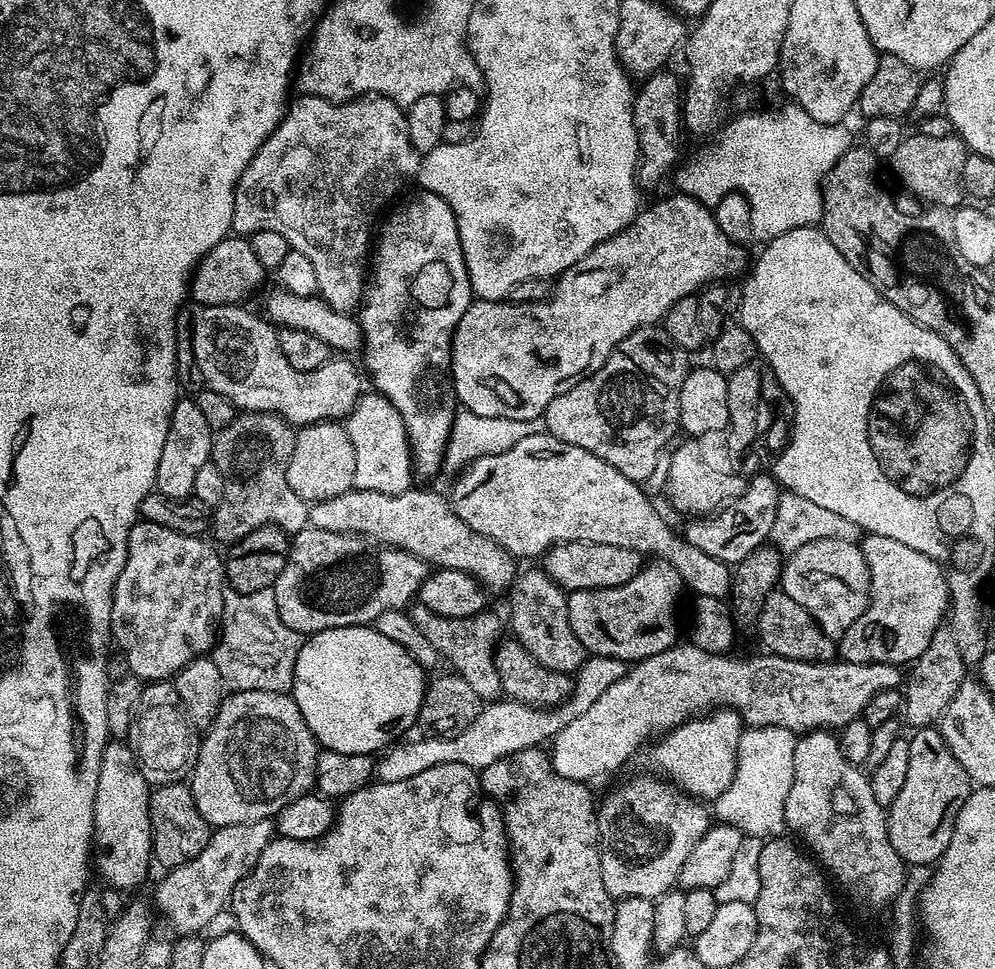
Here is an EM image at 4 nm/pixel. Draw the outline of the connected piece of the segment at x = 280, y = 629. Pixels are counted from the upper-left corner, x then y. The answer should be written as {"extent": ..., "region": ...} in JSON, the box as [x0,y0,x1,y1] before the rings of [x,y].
{"extent":[210,590,302,692],"region":[[[231,590],[225,591],[224,613],[210,659],[229,689],[237,692],[288,692],[302,643],[301,633],[290,630],[290,626],[283,624],[275,610],[269,611],[268,620],[255,620],[252,617],[252,603],[253,597],[241,596]]]}

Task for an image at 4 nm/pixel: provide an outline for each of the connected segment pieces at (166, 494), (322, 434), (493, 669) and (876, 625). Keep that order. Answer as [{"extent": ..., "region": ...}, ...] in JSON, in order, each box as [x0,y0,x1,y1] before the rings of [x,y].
[{"extent":[155,398,214,500],"region":[[[181,398],[176,401],[166,446],[158,464],[155,491],[166,500],[186,500],[196,491],[198,474],[209,467],[212,456],[212,436],[214,430],[206,422],[199,403],[194,399]]]},{"extent":[284,422,352,502],"region":[[[321,422],[305,424],[296,432],[296,441],[284,469],[288,491],[305,502],[326,501],[345,491],[350,484],[350,476],[340,465],[340,452],[351,453],[352,440],[339,423]]]},{"extent":[419,610,502,701],"region":[[[488,610],[473,612],[470,616],[432,614],[427,618],[419,621],[420,633],[443,659],[445,656],[452,663],[451,671],[470,682],[470,690],[479,694],[481,701],[495,701],[502,692],[502,677],[496,665],[496,649],[501,639],[499,618],[491,616]]]},{"extent":[839,535,950,665],"region":[[[865,535],[862,551],[868,567],[868,602],[839,641],[839,655],[850,664],[911,665],[945,623],[950,608],[945,569],[916,548],[885,536]]]}]

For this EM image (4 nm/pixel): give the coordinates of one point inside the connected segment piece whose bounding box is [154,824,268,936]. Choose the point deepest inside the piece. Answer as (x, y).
(190, 896)

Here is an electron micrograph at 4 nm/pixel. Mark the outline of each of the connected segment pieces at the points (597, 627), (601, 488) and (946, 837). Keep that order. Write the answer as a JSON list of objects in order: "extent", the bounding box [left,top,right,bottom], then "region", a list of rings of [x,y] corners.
[{"extent":[567,563,685,662],"region":[[[645,563],[625,584],[612,588],[578,588],[567,593],[572,633],[592,656],[635,662],[662,654],[677,643],[676,603],[685,587],[674,566]]]},{"extent":[472,434,653,554],"region":[[[551,434],[526,437],[518,442],[516,452],[511,452],[510,449],[504,452],[504,460],[500,460],[500,464],[496,464],[496,472],[492,472],[492,480],[488,480],[488,484],[484,484],[480,492],[476,492],[476,520],[472,520],[472,528],[496,544],[501,544],[509,554],[517,554],[516,552],[522,551],[523,548],[536,548],[539,544],[551,546],[556,543],[554,540],[556,536],[588,536],[588,542],[599,544],[603,544],[606,540],[636,540],[636,528],[644,528],[644,524],[652,520],[652,516],[648,516],[648,505],[653,501],[644,495],[643,490],[640,489],[643,487],[629,476],[621,474],[614,466],[602,462],[602,458],[590,454],[588,450],[582,450],[566,442],[556,444],[557,441],[558,437]]]},{"extent":[887,727,970,865],"region":[[[935,727],[921,728],[908,744],[906,782],[898,790],[898,798],[887,805],[888,844],[904,861],[905,865],[928,864],[940,859],[944,847],[950,842],[952,828],[956,824],[956,813],[963,807],[970,791],[966,770],[950,754],[943,740],[938,738]]]}]

